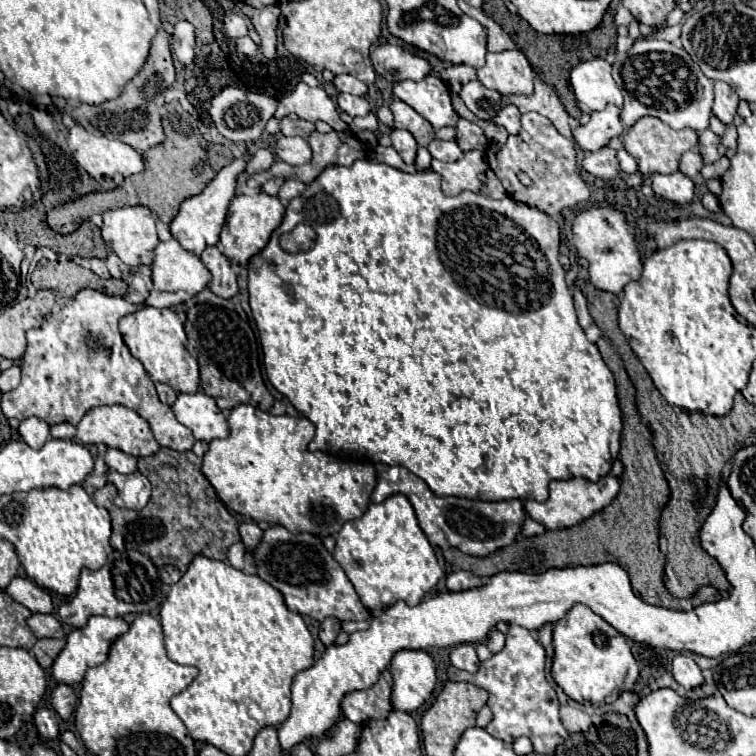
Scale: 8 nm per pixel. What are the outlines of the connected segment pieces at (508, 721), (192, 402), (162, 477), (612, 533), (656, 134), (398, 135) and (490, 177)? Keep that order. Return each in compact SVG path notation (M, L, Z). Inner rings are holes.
M509 626L507 644L499 654L493 654L489 660L481 662L479 672L469 674L455 666L449 666L449 680L471 682L489 692L487 706L493 712L493 720L485 728L491 736L513 742L521 736L527 736L533 742L537 754L553 754L559 744L563 744L569 734L559 720L559 700L555 690L545 678L545 650L531 636L529 630L521 626Z
M203 392L179 394L173 404L173 412L181 424L185 424L195 440L211 442L215 438L229 436L229 424L215 400Z
M161 448L155 456L139 460L139 470L153 484L151 498L143 510L131 512L117 508L113 504L115 486L111 482L93 494L93 502L111 514L113 532L125 540L125 548L135 548L141 554L147 554L157 566L173 564L185 572L197 554L205 554L213 560L227 560L229 546L241 540L237 530L239 524L221 504L215 488L201 472L201 462L203 460L191 450L173 452L169 448Z
M599 338L597 348L609 366L609 370L615 374L617 382L617 398L623 412L623 436L621 436L621 450L619 458L625 464L625 470L621 474L621 492L617 498L603 508L601 512L593 514L589 520L563 530L547 530L545 534L531 536L531 538L519 538L509 548L501 548L501 552L495 552L493 556L475 558L465 556L457 548L449 548L444 551L445 560L452 566L453 571L469 570L479 578L491 578L497 572L503 570L515 570L525 574L541 574L549 568L569 568L569 566L585 566L585 564L621 564L621 568L629 574L631 586L635 594L645 600L647 604L671 608L671 610L693 610L705 602L717 602L721 596L715 588L703 586L695 596L691 598L675 598L667 592L663 584L663 564L665 556L659 550L659 516L661 508L669 500L669 484L663 476L663 470L659 466L659 460L655 456L655 448L651 444L651 432L641 422L637 408L635 408L635 388L623 368L623 362L619 354L613 350L611 342L607 338Z
M645 116L645 118L637 120L627 130L627 134L621 138L623 148L635 158L635 162L639 166L639 172L643 176L649 176L649 174L655 174L655 172L659 172L659 174L673 174L673 172L677 172L681 154L687 152L687 150L697 148L697 140L699 138L697 138L697 134L691 128L673 130L665 122L661 122L661 120L653 118L653 116Z
M391 130L391 142L397 154L403 158L405 164L413 164L417 156L417 142L411 132L405 130Z
M491 170L487 172L487 182L485 184L487 184L487 190L489 190L489 196L491 198L503 198L507 194L505 188L501 186L501 182L497 180L497 176Z

